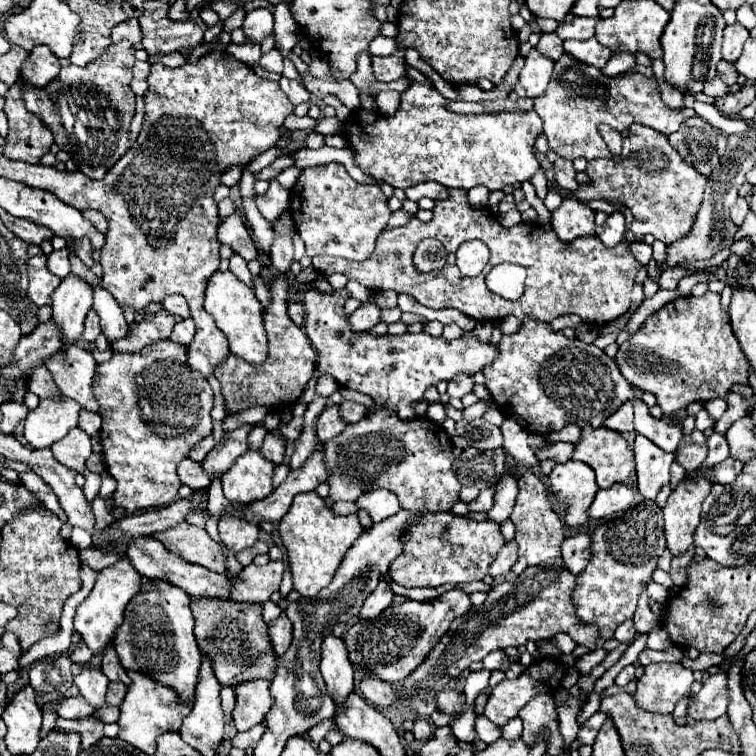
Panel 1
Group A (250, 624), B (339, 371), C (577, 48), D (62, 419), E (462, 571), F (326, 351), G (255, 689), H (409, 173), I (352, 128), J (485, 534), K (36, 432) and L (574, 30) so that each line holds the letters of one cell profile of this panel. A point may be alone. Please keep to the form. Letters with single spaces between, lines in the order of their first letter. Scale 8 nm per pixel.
A
B F
C
D K
E J
G
H I
L

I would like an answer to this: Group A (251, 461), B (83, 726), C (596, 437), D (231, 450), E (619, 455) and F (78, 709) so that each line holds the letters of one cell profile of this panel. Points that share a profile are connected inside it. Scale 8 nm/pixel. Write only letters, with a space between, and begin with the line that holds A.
A
B
C E
D
F

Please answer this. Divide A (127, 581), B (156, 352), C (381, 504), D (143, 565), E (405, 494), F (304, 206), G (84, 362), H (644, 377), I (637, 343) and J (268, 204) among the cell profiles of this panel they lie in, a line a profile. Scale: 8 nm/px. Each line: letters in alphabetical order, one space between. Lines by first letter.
A
B
C
D
E
F
G
H I
J

